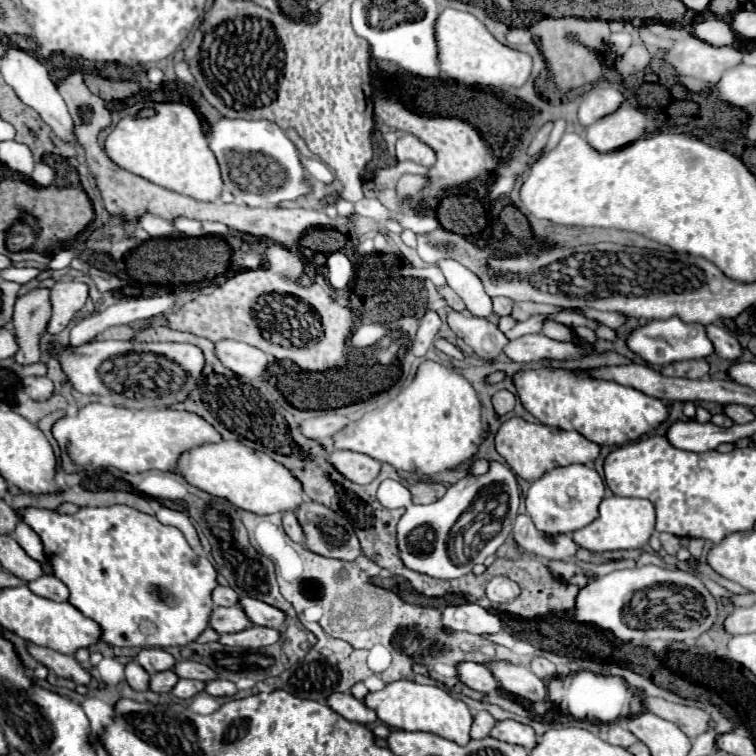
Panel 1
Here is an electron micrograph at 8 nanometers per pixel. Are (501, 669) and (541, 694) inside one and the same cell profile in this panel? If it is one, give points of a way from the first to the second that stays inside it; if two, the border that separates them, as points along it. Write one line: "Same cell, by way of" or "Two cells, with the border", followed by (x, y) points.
Same cell, by way of (534, 682)

